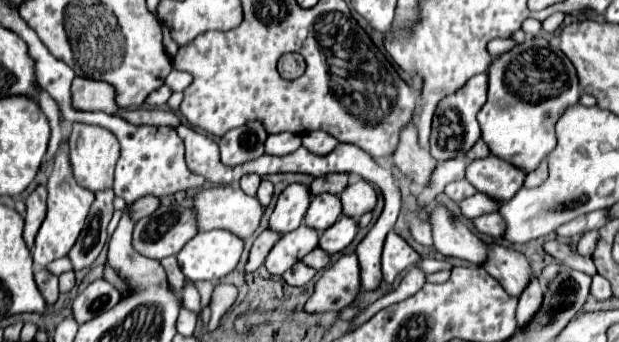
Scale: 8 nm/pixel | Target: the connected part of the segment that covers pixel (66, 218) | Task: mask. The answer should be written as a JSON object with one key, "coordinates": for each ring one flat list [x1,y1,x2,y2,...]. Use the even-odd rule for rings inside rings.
{"coordinates":[[60,151,56,155,52,173,48,177,48,215,46,215,38,235,36,235,34,249,32,249,36,269,46,267,48,263,52,263,58,257,64,257,74,247,74,241,78,239,78,233,82,231,82,225,86,221,86,215,88,215,88,209,90,209,92,201,94,201,94,193,80,187,74,181,68,155,64,151]]}

